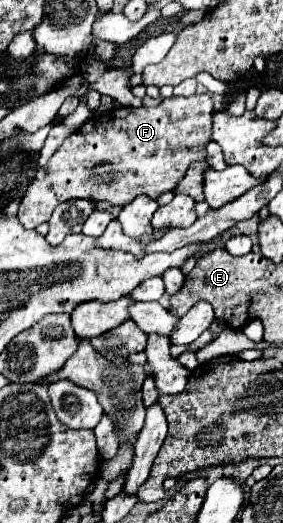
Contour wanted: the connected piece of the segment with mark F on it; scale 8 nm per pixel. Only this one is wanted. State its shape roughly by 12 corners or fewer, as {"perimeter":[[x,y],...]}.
{"perimeter":[[211,97],[95,115],[21,199],[123,209],[173,191],[211,141]]}

